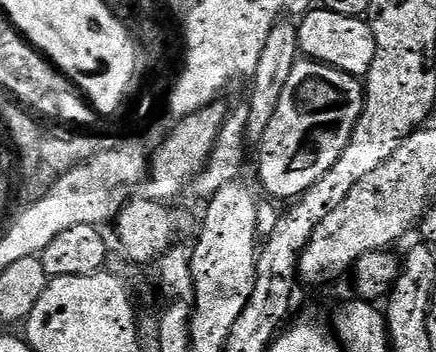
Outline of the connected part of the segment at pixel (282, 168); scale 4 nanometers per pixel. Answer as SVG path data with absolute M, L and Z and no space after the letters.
M301 58L296 61L293 72L282 90L282 98L278 102L278 110L274 110L274 118L270 118L270 126L266 126L266 134L258 141L260 148L260 184L276 200L292 202L301 196L322 174L342 158L342 150L350 142L350 134L354 134L354 126L358 126L358 118L364 112L364 94L366 88L357 77L346 74L342 70L332 68L329 64L319 64L316 60Z

